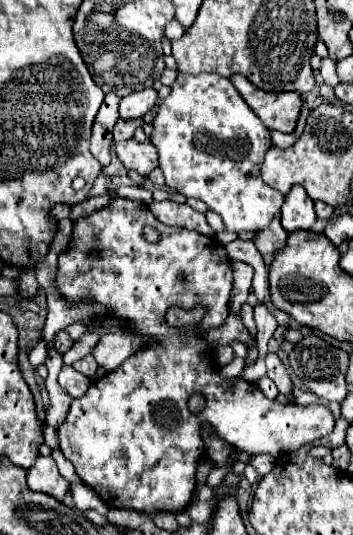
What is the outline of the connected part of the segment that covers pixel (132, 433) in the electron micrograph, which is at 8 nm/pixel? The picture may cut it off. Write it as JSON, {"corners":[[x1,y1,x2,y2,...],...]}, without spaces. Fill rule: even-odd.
{"corners":[[114,196,114,200,102,210,96,210,86,218,74,220,68,248,60,254,60,268,56,276,60,294,66,298,68,304,88,302,108,306,108,316,122,320,132,334,156,340,152,346,146,346,132,354,116,372,104,374,102,378,92,382,88,392,72,402,64,424,56,430,62,454,74,464,76,474,82,478,82,482,98,492,108,506,136,510,144,514,184,512,190,506,198,488,196,462,204,456,204,440,200,432,200,426,204,422,210,424,216,436,226,440,236,450,244,450,248,454,266,452,274,456,294,452,304,444,326,438,334,430,334,416,328,406,280,404,276,400,268,400,258,386,234,388,236,378,226,380,218,376,218,368,214,362,216,356,202,336,196,338,196,330,170,328,164,322,164,314,170,304,182,304,184,310,192,310,200,298,208,298,208,322,198,322,198,332,218,328,226,322,230,314,228,302,232,290,232,266,226,258,228,254,216,238,208,238,184,228,164,226,152,216,144,202],[144,226,152,226,162,234,158,244,148,244,142,238],[180,274,184,274,186,280,180,280],[192,392,200,392,206,396,206,408,200,414,192,414,186,406,186,400]]}

